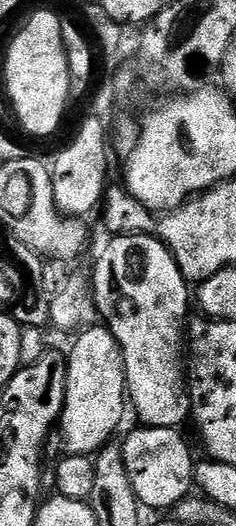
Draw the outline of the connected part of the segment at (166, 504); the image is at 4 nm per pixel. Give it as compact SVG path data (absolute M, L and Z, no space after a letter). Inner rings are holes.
M137 428L122 442L125 467L134 495L145 510L171 510L181 499L193 492L194 456L188 450L179 428Z

